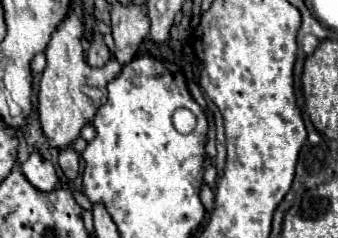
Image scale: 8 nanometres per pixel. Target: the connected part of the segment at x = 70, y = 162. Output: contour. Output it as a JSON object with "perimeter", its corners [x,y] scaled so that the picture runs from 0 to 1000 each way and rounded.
{"perimeter":[[[219,626],[178,634],[178,676],[172,685],[178,685],[178,702],[183,702],[201,761],[219,761],[231,744],[231,702],[237,693],[231,693],[231,643]]]}

